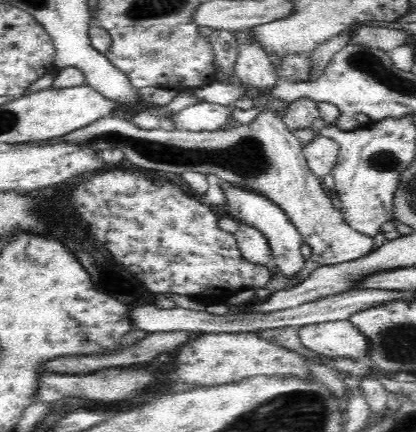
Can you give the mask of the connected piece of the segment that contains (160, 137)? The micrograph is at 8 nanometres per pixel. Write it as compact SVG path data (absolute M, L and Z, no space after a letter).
M261 109L257 118L244 126L227 131L221 131L218 128L205 132L174 130L165 126L161 126L157 130L145 130L145 128L135 126L130 120L107 115L93 122L92 125L85 126L85 128L79 128L77 131L64 134L56 139L39 141L36 144L45 145L57 142L80 144L87 148L96 148L96 150L116 148L123 152L125 160L129 160L141 168L163 170L163 172L173 172L173 174L181 174L185 171L215 174L221 179L221 182L225 181L237 187L253 189L253 191L269 197L273 203L279 205L287 213L287 217L291 219L291 222L297 227L297 231L301 233L303 243L307 243L312 248L313 256L319 256L317 260L313 260L317 264L335 265L349 262L369 254L373 248L373 236L357 232L355 228L351 228L345 222L342 211L333 207L331 199L325 195L321 186L322 179L311 172L307 159L303 157L302 148L304 146L299 143L294 132L289 131L285 121L283 121L283 115L273 111L273 109Z

